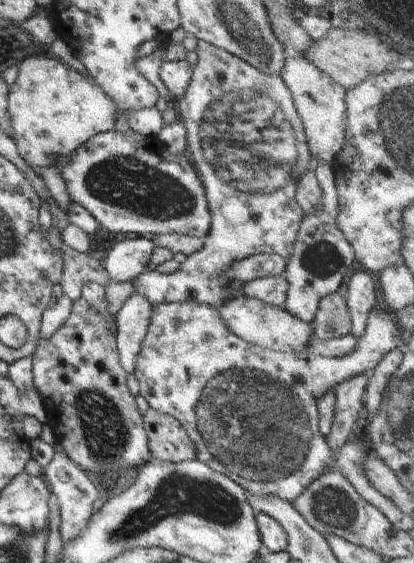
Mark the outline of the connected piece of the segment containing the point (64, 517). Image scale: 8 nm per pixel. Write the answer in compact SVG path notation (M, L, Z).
M54 452L49 465L43 468L43 477L51 483L51 491L57 495L61 514L60 536L64 544L77 539L79 534L88 527L89 518L94 514L93 503L102 497L101 488L94 478L85 473L74 461L63 452Z

